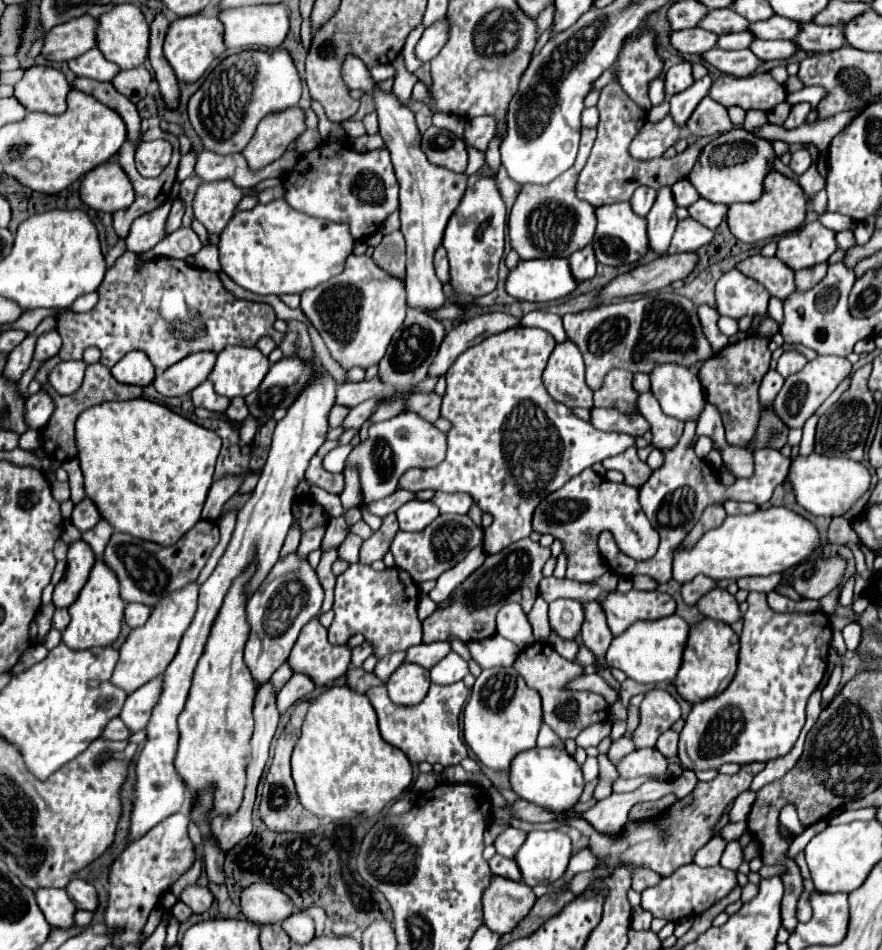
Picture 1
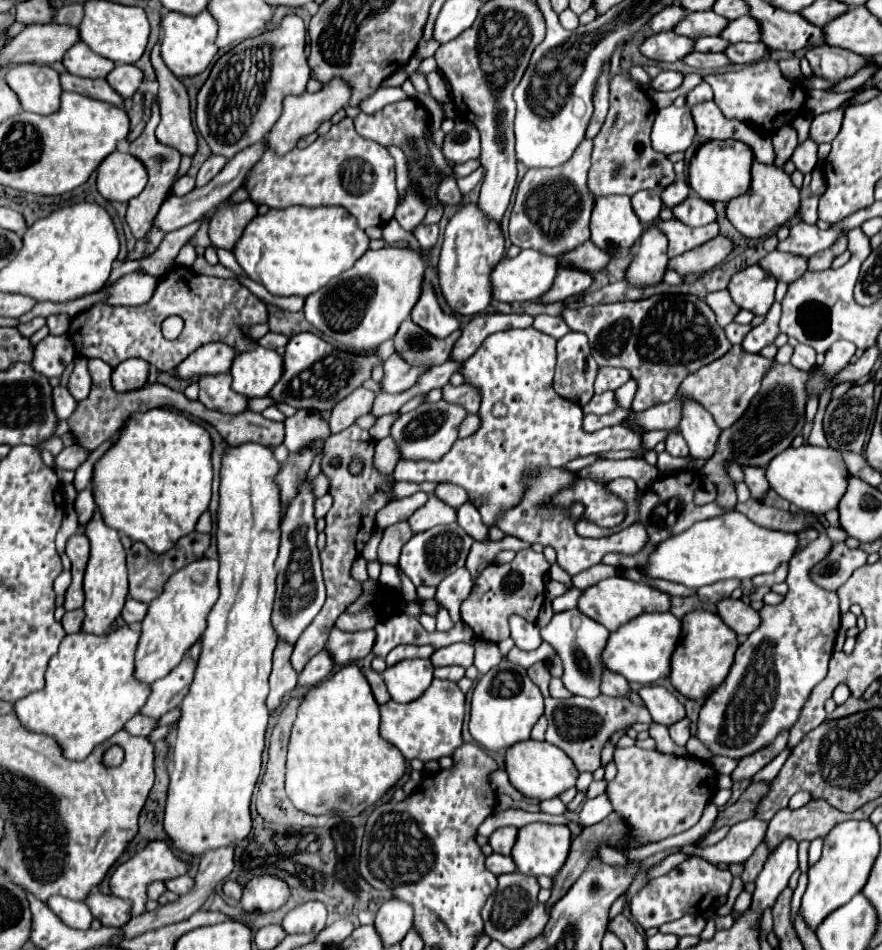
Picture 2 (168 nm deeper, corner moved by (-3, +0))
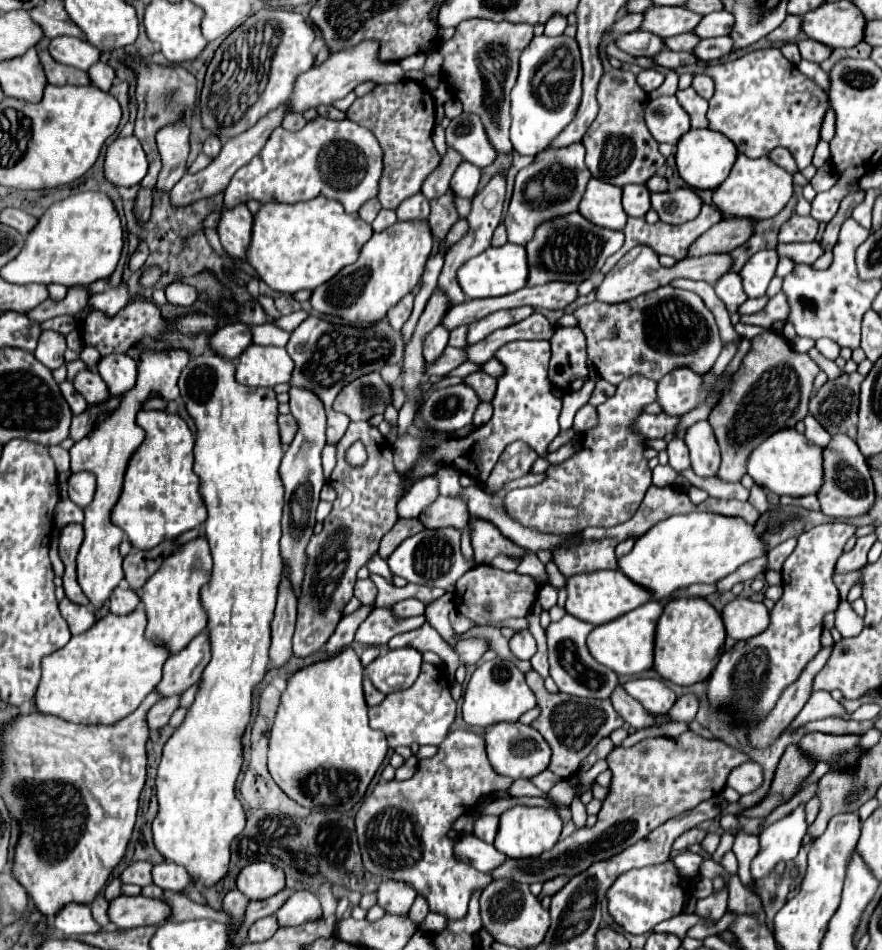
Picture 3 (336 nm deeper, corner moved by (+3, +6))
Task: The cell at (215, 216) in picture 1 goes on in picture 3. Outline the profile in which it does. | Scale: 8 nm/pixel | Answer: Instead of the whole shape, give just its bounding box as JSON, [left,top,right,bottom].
[218,205,254,261]

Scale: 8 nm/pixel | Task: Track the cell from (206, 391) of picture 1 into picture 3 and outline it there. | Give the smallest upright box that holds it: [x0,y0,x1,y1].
[152,353,284,887]

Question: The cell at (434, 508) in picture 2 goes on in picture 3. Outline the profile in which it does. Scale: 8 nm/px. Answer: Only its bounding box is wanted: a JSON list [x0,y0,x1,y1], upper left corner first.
[420,497,470,531]

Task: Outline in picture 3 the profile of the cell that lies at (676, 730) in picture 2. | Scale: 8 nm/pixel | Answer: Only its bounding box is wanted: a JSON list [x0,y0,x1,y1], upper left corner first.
[670,693,698,723]

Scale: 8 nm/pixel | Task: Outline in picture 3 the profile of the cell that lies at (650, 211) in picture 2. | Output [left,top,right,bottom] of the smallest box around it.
[622,185,650,217]

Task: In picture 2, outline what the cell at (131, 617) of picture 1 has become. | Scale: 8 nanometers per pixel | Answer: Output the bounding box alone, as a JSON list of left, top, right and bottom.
[122,597,148,627]

